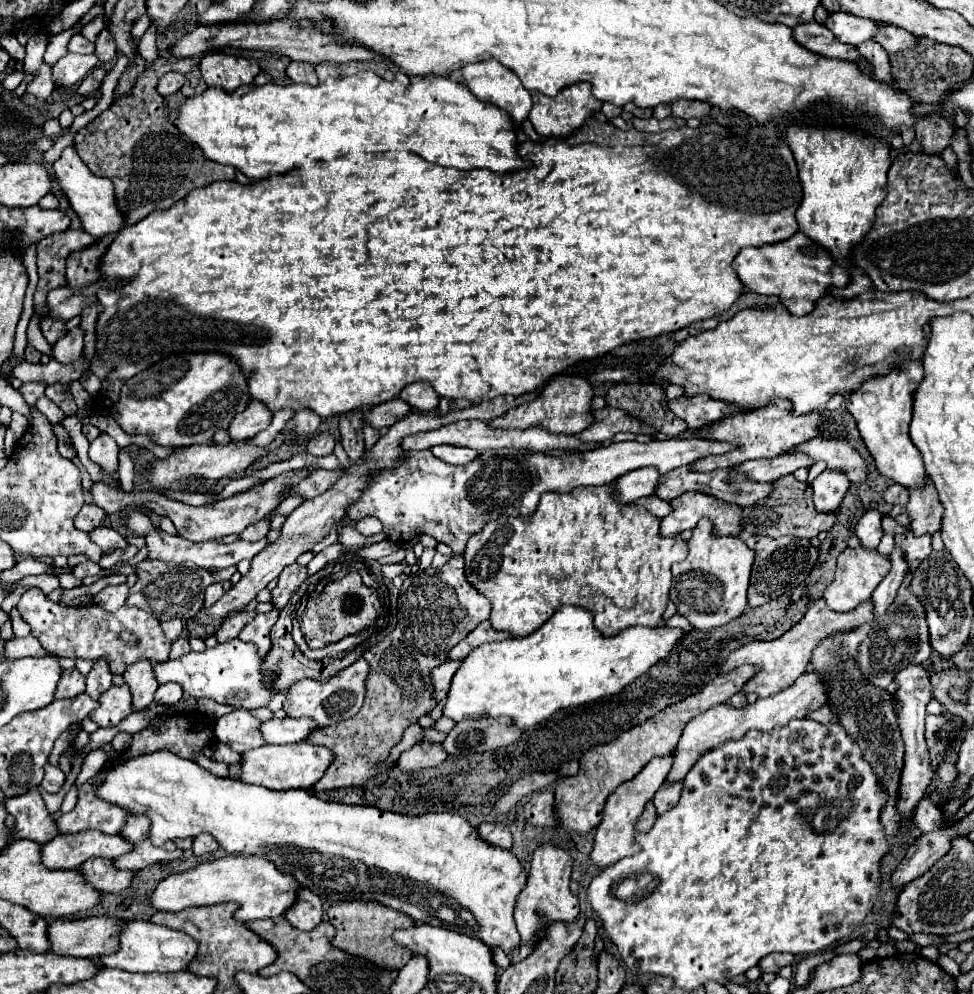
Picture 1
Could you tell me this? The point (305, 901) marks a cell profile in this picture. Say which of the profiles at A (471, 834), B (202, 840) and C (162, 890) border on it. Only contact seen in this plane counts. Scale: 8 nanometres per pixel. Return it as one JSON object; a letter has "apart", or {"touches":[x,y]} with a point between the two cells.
{"A":{"touches":[312,891]},"B":"apart","C":{"touches":[293,901]}}

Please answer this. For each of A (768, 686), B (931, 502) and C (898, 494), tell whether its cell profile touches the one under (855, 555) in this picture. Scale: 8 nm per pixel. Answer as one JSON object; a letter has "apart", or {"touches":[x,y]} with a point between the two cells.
{"A":{"touches":[843,611]},"B":"apart","C":"apart"}

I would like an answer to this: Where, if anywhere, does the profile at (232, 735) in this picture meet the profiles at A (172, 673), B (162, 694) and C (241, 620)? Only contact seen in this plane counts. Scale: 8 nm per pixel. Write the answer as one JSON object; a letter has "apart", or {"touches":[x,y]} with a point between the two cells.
{"A":{"touches":[243,707]},"B":"apart","C":"apart"}

